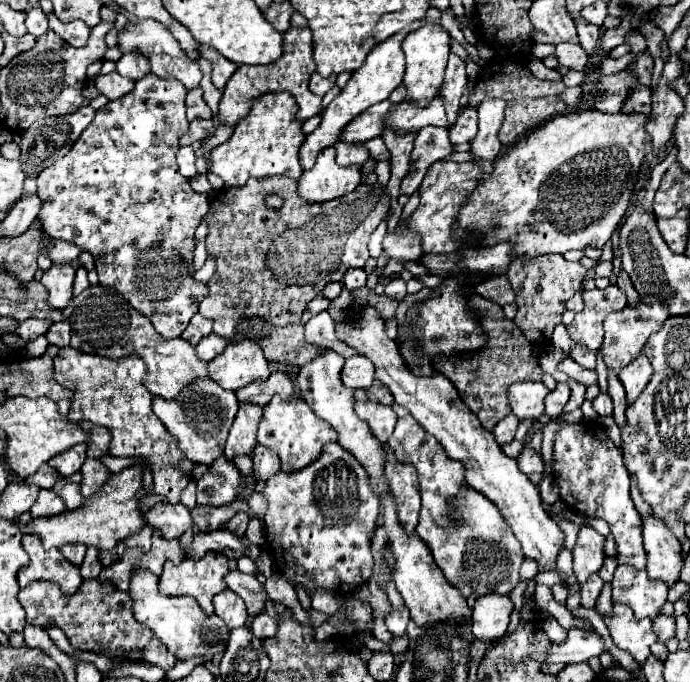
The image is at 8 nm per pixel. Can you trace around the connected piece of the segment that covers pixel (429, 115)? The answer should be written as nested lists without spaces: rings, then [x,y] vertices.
[[[435,96],[427,106],[417,104],[397,104],[391,108],[391,114],[387,116],[385,126],[393,130],[407,130],[417,132],[423,126],[441,126],[447,128],[447,112],[445,112],[445,100],[443,96]]]

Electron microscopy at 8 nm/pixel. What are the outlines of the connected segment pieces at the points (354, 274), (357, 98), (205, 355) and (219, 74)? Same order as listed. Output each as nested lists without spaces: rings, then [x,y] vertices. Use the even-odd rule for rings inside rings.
[[[351,268],[351,272],[347,272],[347,276],[343,276],[341,286],[347,290],[357,290],[357,288],[365,286],[365,280],[367,280],[367,274],[363,268]]]
[[[431,6],[429,12],[427,12],[427,16],[425,16],[425,20],[415,22],[415,24],[409,24],[409,26],[403,28],[399,34],[395,34],[395,36],[391,36],[389,40],[377,44],[377,46],[369,52],[365,64],[363,64],[359,70],[353,72],[351,80],[349,80],[347,86],[341,90],[341,94],[323,110],[323,114],[321,114],[321,124],[305,138],[305,142],[303,142],[301,150],[299,150],[299,158],[301,158],[303,170],[309,170],[309,168],[315,164],[315,158],[317,158],[317,154],[319,154],[323,148],[333,146],[333,144],[339,140],[339,132],[343,132],[343,128],[347,126],[347,122],[351,122],[355,116],[359,116],[361,112],[365,112],[365,110],[371,108],[373,104],[377,104],[377,102],[381,102],[381,100],[387,100],[387,98],[391,96],[391,92],[403,82],[403,74],[405,74],[405,54],[403,54],[403,50],[401,50],[403,38],[405,38],[409,32],[417,30],[417,28],[419,28],[423,22],[427,22],[427,20],[437,22],[439,16],[441,16],[441,12],[439,12],[435,6]]]
[[[209,334],[205,336],[197,346],[195,346],[195,352],[199,356],[199,360],[203,362],[209,362],[213,360],[215,356],[219,356],[219,352],[223,352],[223,348],[227,346],[227,340],[217,336],[217,334]]]
[[[203,46],[201,48],[201,56],[209,58],[213,62],[213,74],[211,74],[211,80],[215,84],[217,90],[223,90],[227,80],[233,76],[233,72],[237,70],[237,66],[233,62],[229,62],[227,58],[223,58],[217,50],[213,50],[211,46]]]

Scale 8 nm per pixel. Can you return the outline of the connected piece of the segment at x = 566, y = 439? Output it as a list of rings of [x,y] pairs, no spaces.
[[[559,422],[553,444],[555,464],[553,478],[561,488],[561,502],[589,518],[603,518],[611,526],[611,534],[617,544],[619,564],[633,564],[635,568],[645,566],[645,550],[641,540],[641,518],[635,510],[629,492],[629,472],[623,468],[621,450],[609,440],[609,436],[587,422]]]

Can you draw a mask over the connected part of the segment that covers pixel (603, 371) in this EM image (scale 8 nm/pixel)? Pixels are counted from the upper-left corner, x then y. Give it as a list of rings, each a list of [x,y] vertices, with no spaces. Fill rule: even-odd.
[[[597,352],[597,376],[599,376],[599,388],[601,388],[601,392],[607,392],[607,374],[609,374],[609,370],[605,368],[605,362],[603,362],[603,358],[601,358],[601,352]]]

